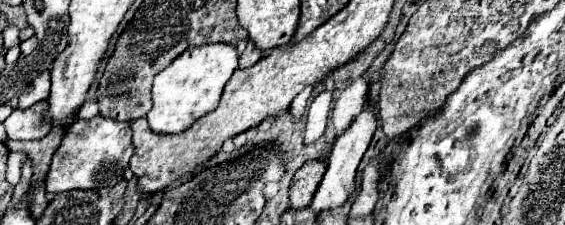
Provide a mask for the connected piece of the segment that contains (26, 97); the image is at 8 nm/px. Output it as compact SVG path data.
M44 71L44 73L40 73L40 75L26 87L26 91L20 95L18 109L28 109L28 107L32 107L32 105L38 103L38 101L48 99L48 91L50 91L50 73Z

